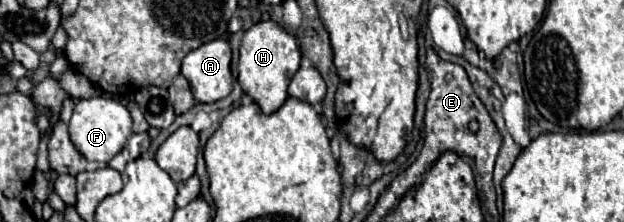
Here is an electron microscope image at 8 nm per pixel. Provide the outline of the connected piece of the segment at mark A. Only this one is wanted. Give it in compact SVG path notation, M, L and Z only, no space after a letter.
M211 40L191 50L181 64L181 74L189 80L197 102L217 102L229 96L231 78L231 46L227 40Z

